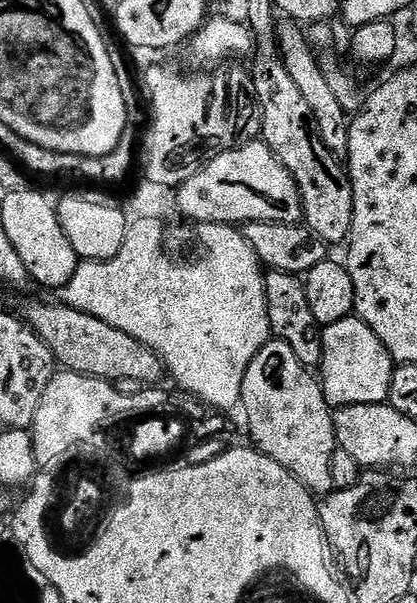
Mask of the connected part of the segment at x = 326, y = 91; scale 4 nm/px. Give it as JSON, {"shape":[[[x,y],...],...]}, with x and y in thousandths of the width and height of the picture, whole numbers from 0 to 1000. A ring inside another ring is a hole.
{"shape":[[[683,35],[667,43],[664,61],[674,96],[683,100],[688,108],[688,121],[698,121],[698,134],[707,134],[707,141],[717,141],[717,154],[727,154],[727,161],[736,161],[736,174],[746,174],[746,187],[760,202],[765,227],[775,227],[775,240],[784,240],[784,247],[794,255],[808,259],[811,265],[835,265],[842,194],[823,184],[820,176],[811,172],[811,164],[791,149],[791,143],[784,141],[784,129],[770,119],[763,93],[746,76],[734,53],[715,40]]]}

